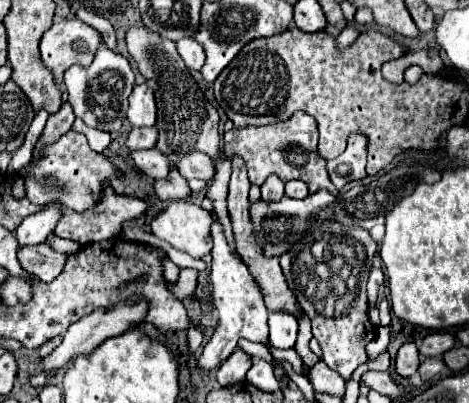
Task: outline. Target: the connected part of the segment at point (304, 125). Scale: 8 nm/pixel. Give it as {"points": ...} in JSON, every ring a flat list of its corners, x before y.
{"points":[[296,112,288,122,282,124,258,126,258,128,232,128,230,132,224,134,224,156,228,160,240,156,246,162,250,184,262,186,270,174,276,174,282,182,288,180,306,182,310,194,318,190,330,190,336,196,338,188,330,182,326,162,318,154,316,144,318,144,316,120,306,112]]}

